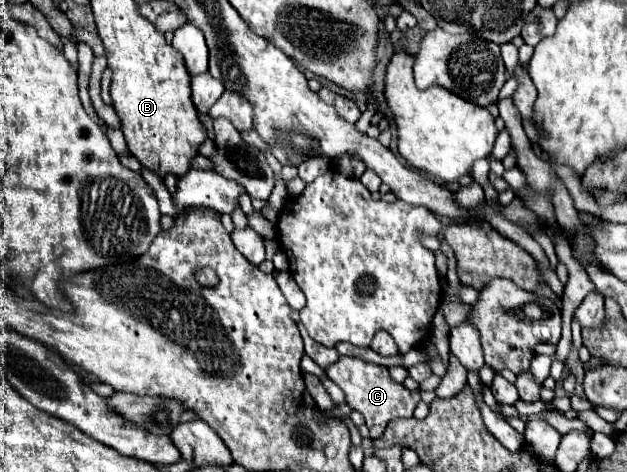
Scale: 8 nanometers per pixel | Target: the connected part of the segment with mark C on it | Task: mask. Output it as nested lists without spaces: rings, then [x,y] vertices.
[[[340,357],[334,365],[326,369],[326,375],[346,393],[346,403],[364,415],[366,427],[370,431],[370,439],[378,439],[392,419],[412,417],[420,401],[420,391],[408,391],[402,383],[390,379],[386,367],[358,357]]]

